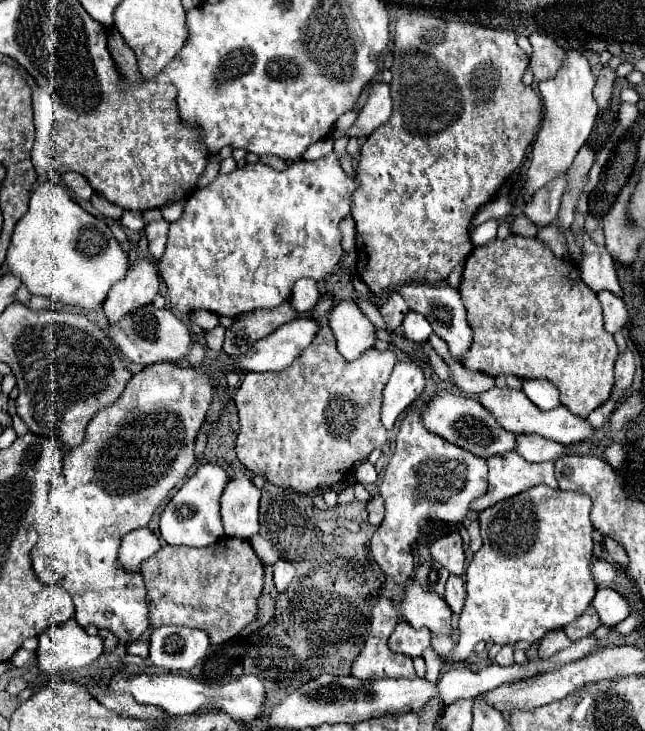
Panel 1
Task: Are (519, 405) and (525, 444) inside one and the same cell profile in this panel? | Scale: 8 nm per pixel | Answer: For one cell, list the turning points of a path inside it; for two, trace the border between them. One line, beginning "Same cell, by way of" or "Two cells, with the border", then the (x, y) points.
Two cells, with the border (517, 435), (520, 435), (521, 433), (539, 434), (544, 438), (555, 440), (557, 443), (563, 444), (564, 446), (567, 446), (569, 448)

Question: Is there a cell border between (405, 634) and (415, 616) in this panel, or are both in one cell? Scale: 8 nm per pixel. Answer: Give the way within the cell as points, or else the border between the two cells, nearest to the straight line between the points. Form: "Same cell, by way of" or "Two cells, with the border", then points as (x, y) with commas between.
Two cells, with the border (400, 620), (408, 622), (415, 629), (426, 627), (430, 630), (431, 635)

